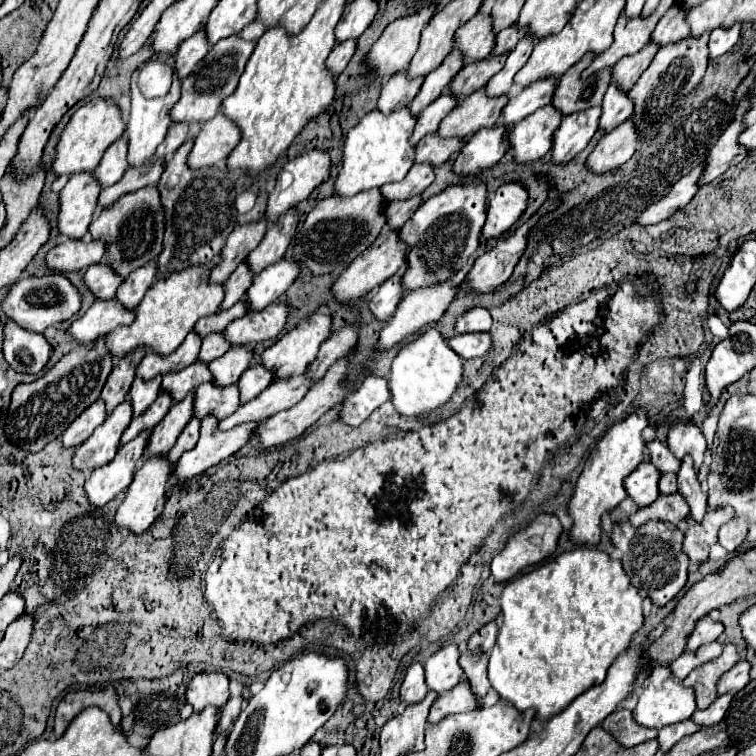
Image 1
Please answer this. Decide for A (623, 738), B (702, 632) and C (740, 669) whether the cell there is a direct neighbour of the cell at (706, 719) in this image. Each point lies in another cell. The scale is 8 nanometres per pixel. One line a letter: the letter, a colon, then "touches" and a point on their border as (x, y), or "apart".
A: apart
B: apart
C: touches (726, 693)

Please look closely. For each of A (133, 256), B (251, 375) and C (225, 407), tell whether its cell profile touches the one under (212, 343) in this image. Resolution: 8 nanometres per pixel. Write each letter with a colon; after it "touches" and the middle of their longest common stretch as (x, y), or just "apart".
A: apart
B: apart
C: apart

